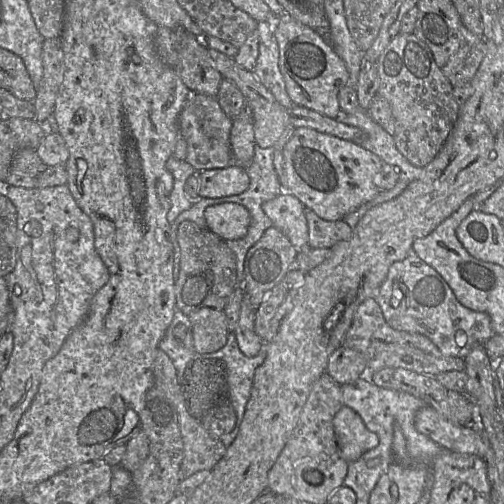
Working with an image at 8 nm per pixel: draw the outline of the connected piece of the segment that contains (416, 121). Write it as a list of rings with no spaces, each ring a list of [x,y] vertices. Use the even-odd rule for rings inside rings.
[[[399,33],[396,35],[392,41],[389,43],[389,45],[385,48],[383,53],[378,59],[378,90],[377,93],[383,96],[388,103],[390,104],[392,108],[392,113],[394,117],[395,122],[395,129],[393,133],[393,138],[395,141],[395,145],[397,149],[400,151],[400,153],[414,166],[425,168],[429,163],[438,155],[438,153],[441,151],[443,145],[445,144],[447,138],[449,137],[456,121],[458,118],[460,106],[456,102],[453,96],[453,86],[451,85],[450,81],[447,79],[447,77],[443,74],[439,66],[437,65],[434,56],[432,54],[432,51],[430,48],[424,43],[422,40],[420,40],[414,33],[411,34],[402,34]]]

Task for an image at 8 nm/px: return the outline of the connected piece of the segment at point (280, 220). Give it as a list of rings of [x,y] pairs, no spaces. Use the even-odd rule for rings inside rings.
[[[281,193],[263,203],[262,209],[272,226],[284,233],[298,249],[309,247],[309,231],[305,218],[306,207],[290,193]]]

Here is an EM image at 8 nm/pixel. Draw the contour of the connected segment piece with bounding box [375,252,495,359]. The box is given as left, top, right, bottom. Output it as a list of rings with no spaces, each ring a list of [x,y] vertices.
[[[414,252],[391,265],[375,299],[393,329],[426,336],[445,356],[464,359],[475,344],[495,335],[490,316],[460,304],[442,276]]]

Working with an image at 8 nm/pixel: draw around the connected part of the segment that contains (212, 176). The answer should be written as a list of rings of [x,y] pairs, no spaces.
[[[237,163],[226,168],[201,171],[198,178],[201,198],[239,195],[246,191],[250,184],[246,167]]]

